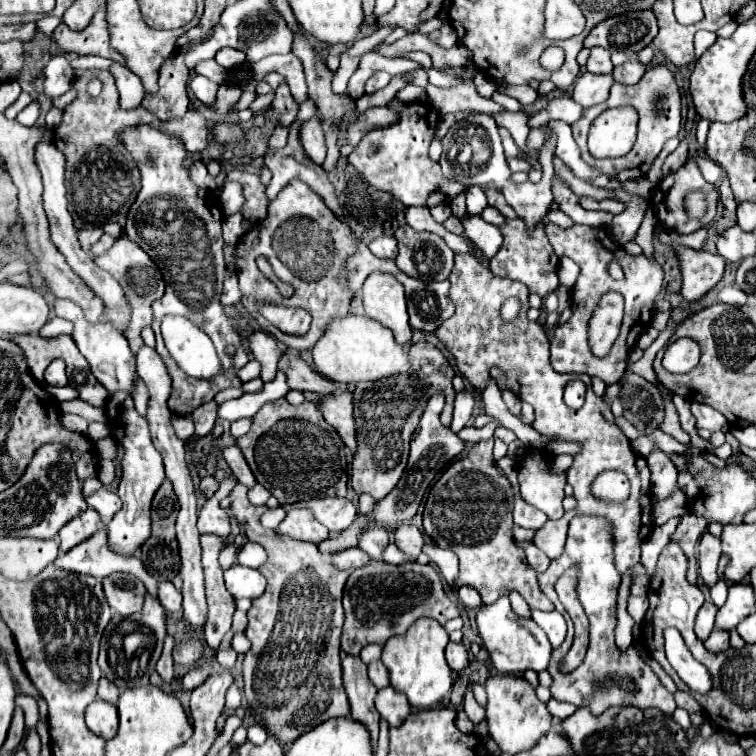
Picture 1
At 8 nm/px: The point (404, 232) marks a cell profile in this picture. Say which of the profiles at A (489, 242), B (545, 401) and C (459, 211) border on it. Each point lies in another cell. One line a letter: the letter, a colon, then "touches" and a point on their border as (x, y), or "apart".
A: apart
B: touches (452, 266)
C: apart

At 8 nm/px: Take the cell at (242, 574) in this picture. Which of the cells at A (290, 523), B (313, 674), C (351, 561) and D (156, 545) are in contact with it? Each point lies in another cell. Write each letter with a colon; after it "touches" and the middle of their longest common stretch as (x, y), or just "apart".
A: apart
B: touches (266, 584)
C: apart
D: apart

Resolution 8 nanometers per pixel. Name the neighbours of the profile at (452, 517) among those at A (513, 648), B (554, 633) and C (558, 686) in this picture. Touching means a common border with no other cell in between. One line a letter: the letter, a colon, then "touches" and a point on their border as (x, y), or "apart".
A: touches (495, 601)
B: touches (542, 610)
C: touches (545, 593)

